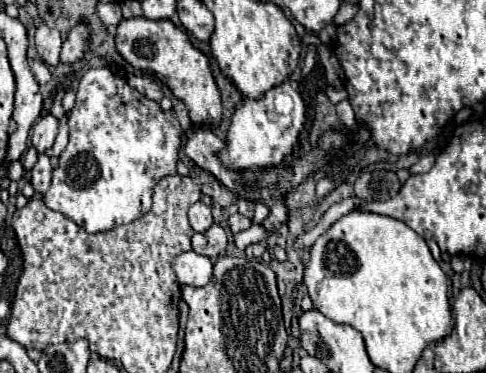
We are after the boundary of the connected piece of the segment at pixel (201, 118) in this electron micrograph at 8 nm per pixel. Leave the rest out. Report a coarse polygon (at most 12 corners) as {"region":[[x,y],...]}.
{"region":[[123,19],[115,45],[181,99],[195,125],[217,125],[209,59],[169,19]]}

